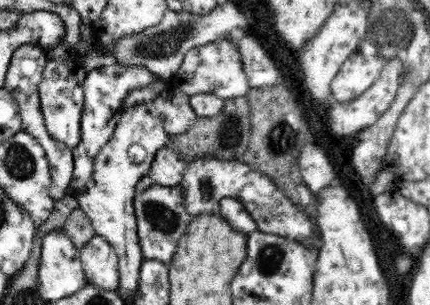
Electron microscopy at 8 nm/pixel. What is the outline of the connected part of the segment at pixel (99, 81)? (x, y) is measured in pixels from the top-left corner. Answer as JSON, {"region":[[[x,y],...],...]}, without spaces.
{"region":[[[119,63],[94,68],[87,73],[83,84],[85,98],[83,98],[83,110],[81,110],[81,132],[79,132],[81,140],[75,148],[71,148],[73,151],[73,176],[71,176],[69,188],[65,192],[66,196],[77,198],[78,192],[91,178],[97,153],[105,146],[105,143],[109,142],[115,126],[119,122],[119,116],[123,114],[125,108],[123,101],[127,93],[133,89],[150,85],[153,76],[144,66],[123,66]]]}

